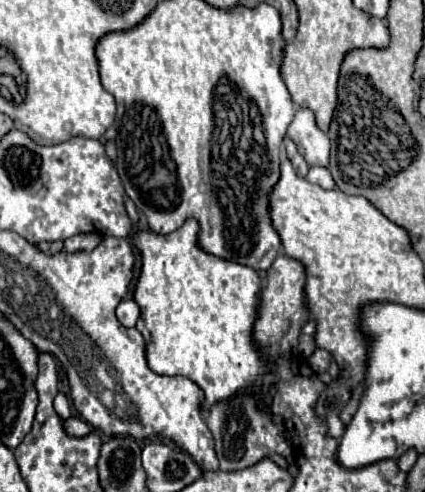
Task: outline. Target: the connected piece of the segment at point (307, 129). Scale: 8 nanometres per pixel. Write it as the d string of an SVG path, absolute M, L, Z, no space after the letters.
M297 108L293 122L287 128L287 136L297 144L297 150L307 160L309 166L329 164L329 138L315 124L313 110Z

